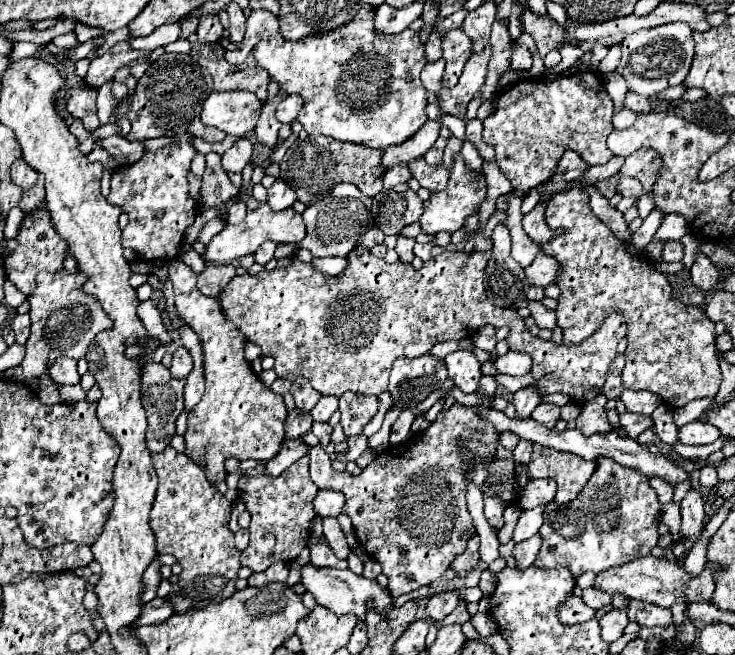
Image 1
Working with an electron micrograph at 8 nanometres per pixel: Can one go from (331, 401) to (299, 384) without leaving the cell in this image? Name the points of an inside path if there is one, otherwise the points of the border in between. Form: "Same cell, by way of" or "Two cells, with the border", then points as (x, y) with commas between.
Two cells, with the border (310, 413), (311, 410), (313, 410), (313, 408), (317, 405), (317, 402), (319, 402), (322, 395)

